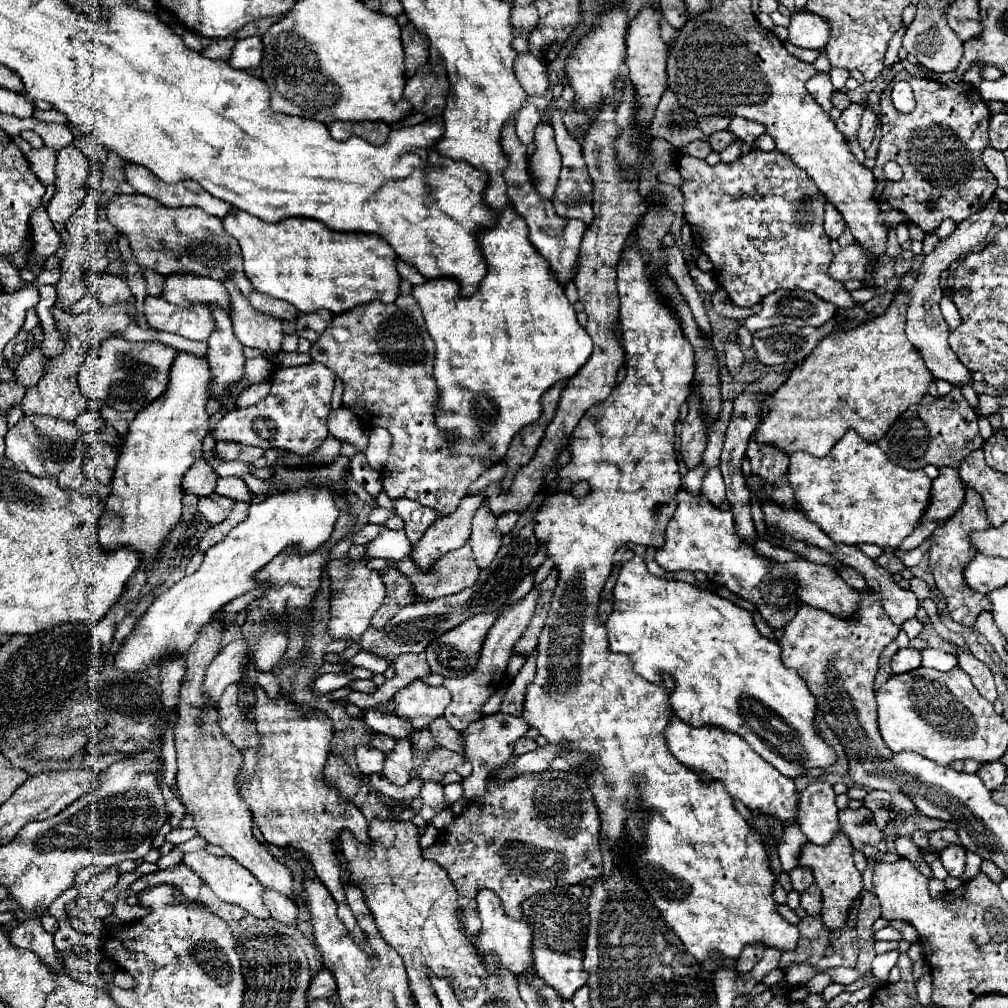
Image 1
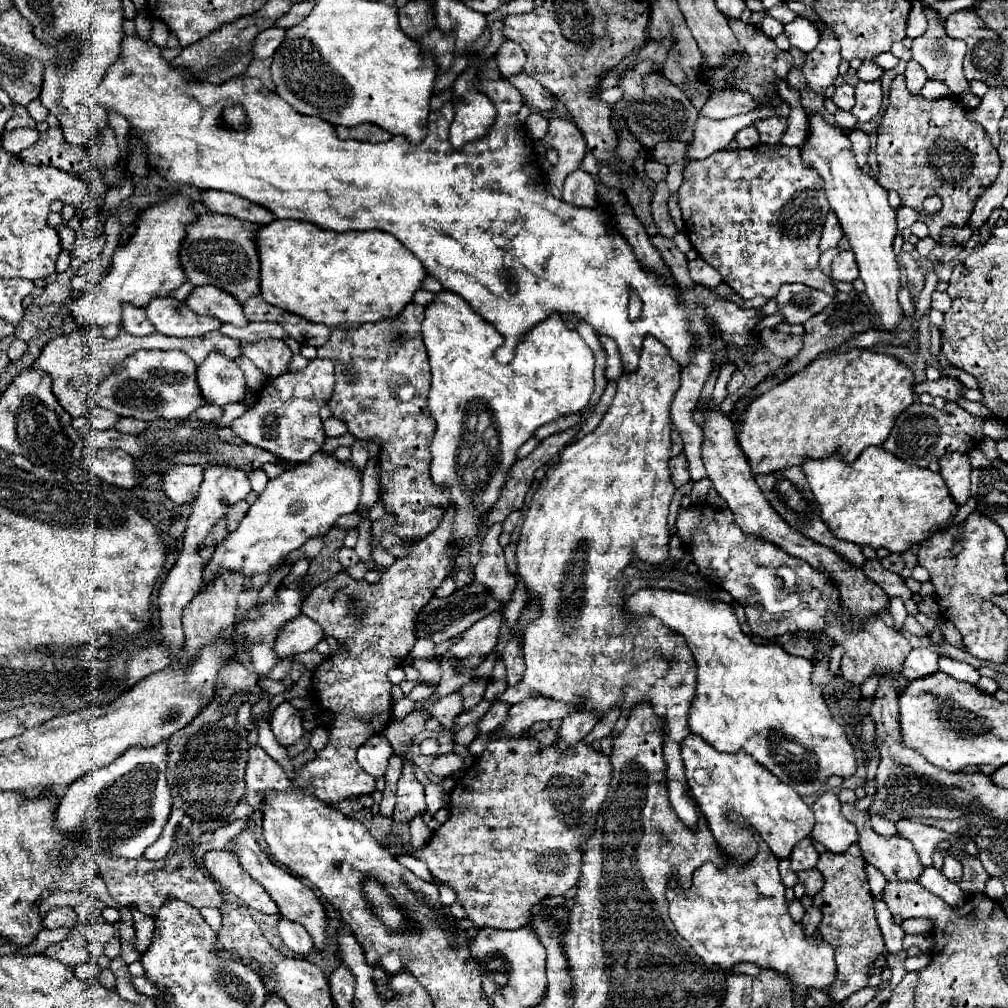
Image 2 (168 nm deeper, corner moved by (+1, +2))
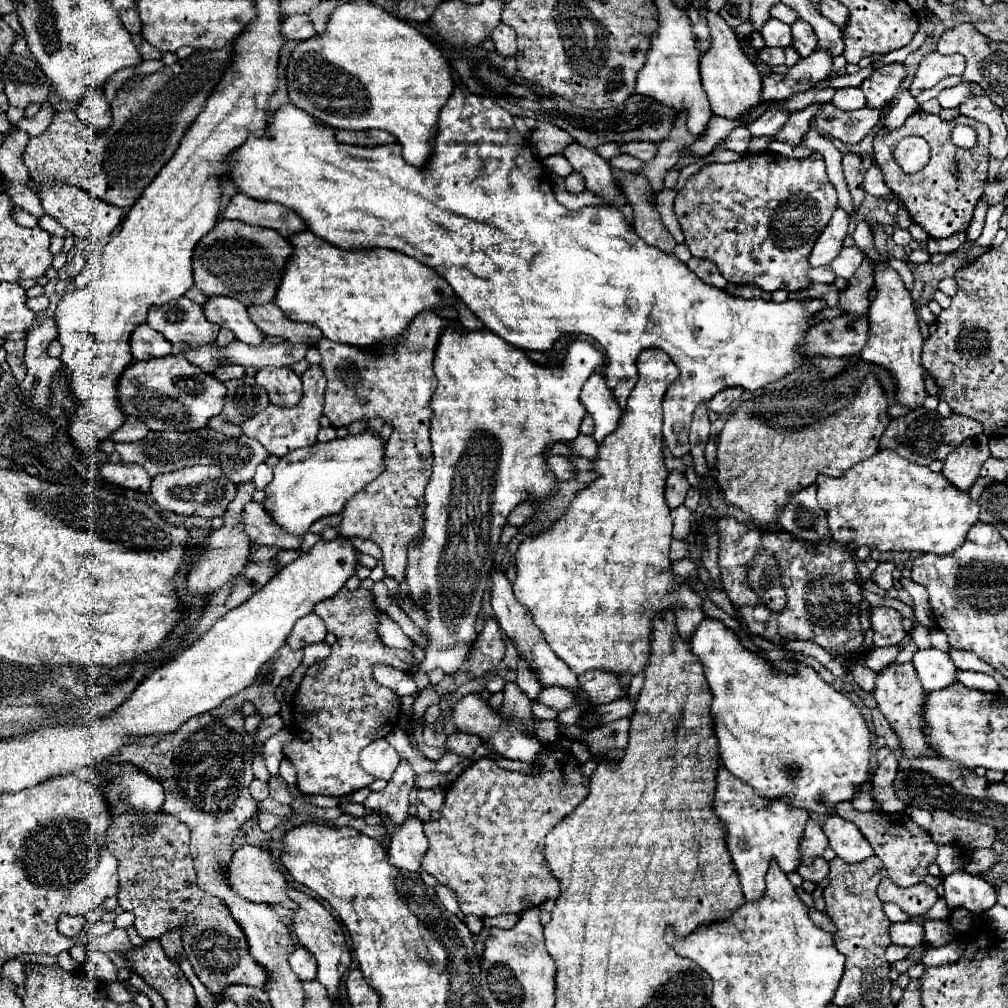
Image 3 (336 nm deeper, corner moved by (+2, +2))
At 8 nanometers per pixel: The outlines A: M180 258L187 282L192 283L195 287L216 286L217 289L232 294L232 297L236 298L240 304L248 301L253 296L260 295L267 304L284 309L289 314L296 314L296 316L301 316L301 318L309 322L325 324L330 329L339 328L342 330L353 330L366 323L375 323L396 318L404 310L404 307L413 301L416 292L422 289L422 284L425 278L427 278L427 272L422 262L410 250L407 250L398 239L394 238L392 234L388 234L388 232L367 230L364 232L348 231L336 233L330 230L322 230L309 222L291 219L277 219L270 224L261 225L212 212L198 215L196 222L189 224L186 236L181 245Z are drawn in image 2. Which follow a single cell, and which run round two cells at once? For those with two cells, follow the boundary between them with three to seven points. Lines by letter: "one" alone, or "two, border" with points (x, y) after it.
A: two, border (261, 225), (255, 233), (260, 266), (259, 294)

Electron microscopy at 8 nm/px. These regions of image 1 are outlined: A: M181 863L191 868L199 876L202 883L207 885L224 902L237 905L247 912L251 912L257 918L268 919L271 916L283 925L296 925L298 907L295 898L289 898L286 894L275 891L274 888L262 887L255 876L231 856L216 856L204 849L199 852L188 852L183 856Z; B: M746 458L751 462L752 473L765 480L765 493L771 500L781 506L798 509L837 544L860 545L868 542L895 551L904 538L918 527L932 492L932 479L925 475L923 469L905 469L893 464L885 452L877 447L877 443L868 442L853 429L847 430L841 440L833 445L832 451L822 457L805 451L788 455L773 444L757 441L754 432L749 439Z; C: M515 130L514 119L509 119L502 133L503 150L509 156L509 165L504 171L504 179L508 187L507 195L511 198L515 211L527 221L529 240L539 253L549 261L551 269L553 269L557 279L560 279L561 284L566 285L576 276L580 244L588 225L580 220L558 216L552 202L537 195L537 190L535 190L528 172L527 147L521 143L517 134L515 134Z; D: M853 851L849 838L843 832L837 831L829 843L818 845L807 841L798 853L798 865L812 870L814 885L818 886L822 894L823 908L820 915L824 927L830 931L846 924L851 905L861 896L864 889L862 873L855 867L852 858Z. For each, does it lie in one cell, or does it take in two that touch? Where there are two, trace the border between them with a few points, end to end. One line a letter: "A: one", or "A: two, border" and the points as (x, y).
A: two, border (262, 887), (261, 899), (271, 915)
B: two, border (788, 455), (789, 464), (786, 469), (785, 479), (792, 490), (796, 507)
C: one
D: one

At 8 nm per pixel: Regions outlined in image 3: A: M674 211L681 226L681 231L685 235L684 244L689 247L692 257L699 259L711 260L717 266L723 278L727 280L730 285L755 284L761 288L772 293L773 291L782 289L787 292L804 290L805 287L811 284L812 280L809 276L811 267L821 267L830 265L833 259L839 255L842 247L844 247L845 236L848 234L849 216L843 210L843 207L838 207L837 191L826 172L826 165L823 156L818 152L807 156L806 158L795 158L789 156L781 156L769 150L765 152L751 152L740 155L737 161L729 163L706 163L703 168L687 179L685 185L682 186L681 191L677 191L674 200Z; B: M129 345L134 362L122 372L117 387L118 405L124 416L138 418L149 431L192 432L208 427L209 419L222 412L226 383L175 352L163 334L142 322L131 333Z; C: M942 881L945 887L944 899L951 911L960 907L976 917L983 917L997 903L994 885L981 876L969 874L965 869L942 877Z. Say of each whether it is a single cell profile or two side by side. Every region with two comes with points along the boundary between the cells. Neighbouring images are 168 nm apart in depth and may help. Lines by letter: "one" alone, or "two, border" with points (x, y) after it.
A: two, border (838, 207), (834, 210), (828, 223), (810, 250), (808, 263), (811, 266)
B: two, border (174, 352), (160, 357), (134, 360)
C: one

